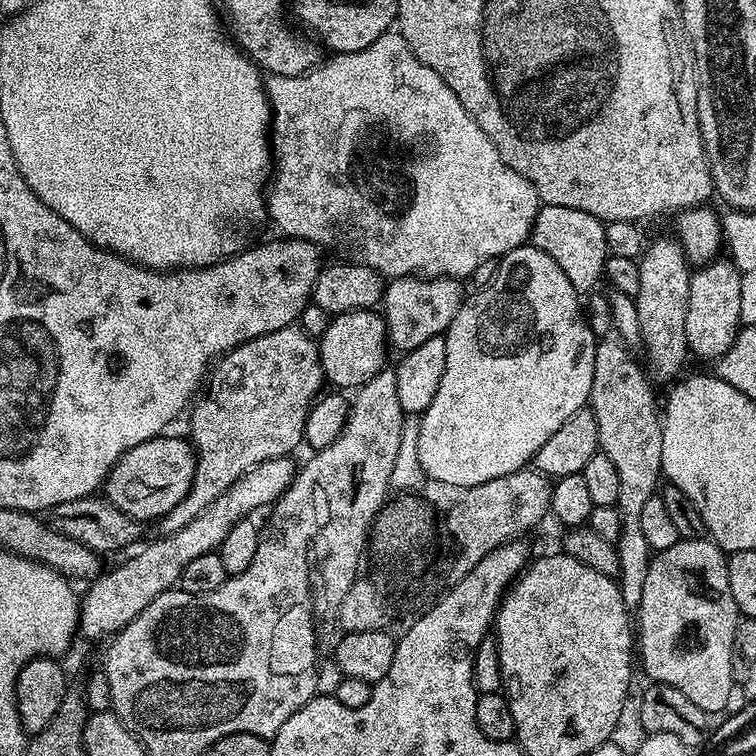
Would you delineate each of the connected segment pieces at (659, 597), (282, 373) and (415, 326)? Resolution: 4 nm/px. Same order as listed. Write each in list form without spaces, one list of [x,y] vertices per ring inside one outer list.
[[[681,538],[674,546],[670,546],[670,550],[655,553],[646,570],[638,615],[638,660],[644,663],[644,672],[649,676],[647,679],[674,686],[674,690],[682,690],[682,694],[686,694],[686,698],[690,698],[690,702],[694,702],[694,706],[703,712],[723,713],[729,707],[728,699],[732,696],[734,685],[732,647],[738,619],[734,594],[730,594],[728,556],[724,549],[708,538]]]
[[[299,326],[291,328],[283,328],[282,330],[274,330],[270,334],[262,334],[258,338],[249,340],[246,344],[239,344],[237,348],[232,349],[215,365],[216,368],[216,392],[212,392],[196,409],[193,407],[192,412],[192,436],[190,435],[190,443],[196,449],[196,473],[192,479],[190,490],[186,494],[186,498],[182,498],[182,502],[178,502],[178,506],[174,506],[174,510],[170,510],[166,515],[161,516],[158,521],[158,527],[161,533],[182,530],[184,526],[194,522],[203,511],[211,505],[219,495],[226,494],[232,485],[242,479],[252,468],[264,463],[267,460],[274,460],[280,457],[291,457],[296,447],[301,447],[304,438],[304,427],[306,426],[306,418],[308,412],[312,408],[313,402],[321,395],[322,389],[325,387],[326,381],[324,371],[322,370],[322,362],[320,361],[320,349],[317,341],[313,337],[308,336]]]
[[[398,276],[384,285],[382,315],[388,325],[388,339],[400,347],[401,353],[414,350],[420,342],[427,342],[435,336],[443,336],[448,331],[454,314],[464,305],[466,292],[460,289],[461,281],[450,276]]]

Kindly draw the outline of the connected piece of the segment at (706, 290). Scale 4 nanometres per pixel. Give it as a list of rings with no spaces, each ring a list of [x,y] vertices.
[[[715,258],[699,265],[691,273],[690,298],[686,302],[686,342],[693,357],[715,362],[736,341],[741,327],[739,310],[741,309],[741,271],[731,259]]]

